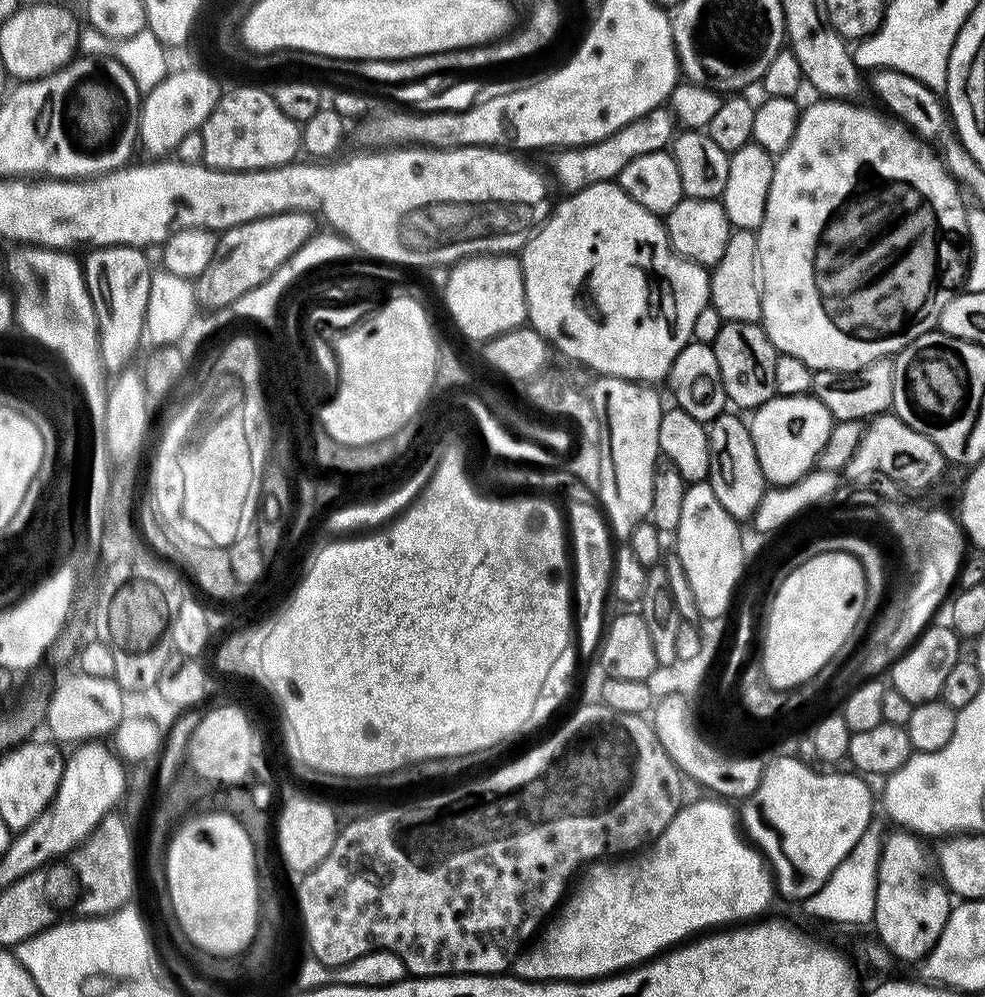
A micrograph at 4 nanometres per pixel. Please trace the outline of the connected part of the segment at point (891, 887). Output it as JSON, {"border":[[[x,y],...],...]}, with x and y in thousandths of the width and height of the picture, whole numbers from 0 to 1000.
{"border":[[[910,832],[897,844],[889,882],[889,921],[887,932],[903,960],[929,968],[944,957],[952,945],[969,910],[969,900],[954,881],[944,851],[933,838]]]}

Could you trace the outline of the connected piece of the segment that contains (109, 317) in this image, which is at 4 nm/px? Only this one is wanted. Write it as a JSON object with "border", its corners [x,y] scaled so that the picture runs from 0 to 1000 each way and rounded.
{"border":[[[118,245],[115,249],[94,249],[88,255],[89,258],[84,258],[83,266],[84,266],[84,274],[85,274],[85,283],[86,287],[89,289],[90,297],[93,300],[94,305],[94,314],[97,317],[98,323],[98,331],[101,333],[101,345],[102,345],[102,355],[103,355],[103,363],[106,364],[106,368],[109,370],[111,374],[118,375],[122,373],[123,370],[127,370],[131,368],[134,356],[138,353],[138,348],[141,347],[142,341],[147,340],[147,321],[149,319],[149,299],[152,295],[152,287],[153,281],[155,277],[155,270],[150,270],[150,261],[145,257],[143,250],[138,247],[131,247],[128,245]]]}

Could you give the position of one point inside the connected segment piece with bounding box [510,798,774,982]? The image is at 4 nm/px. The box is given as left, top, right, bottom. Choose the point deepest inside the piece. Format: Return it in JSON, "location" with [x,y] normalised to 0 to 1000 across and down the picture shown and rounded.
{"location":[713,877]}

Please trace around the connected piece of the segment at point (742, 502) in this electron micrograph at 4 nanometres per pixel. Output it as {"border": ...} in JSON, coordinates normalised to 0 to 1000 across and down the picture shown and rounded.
{"border":[[[734,415],[720,424],[718,430],[721,463],[717,481],[723,486],[725,499],[729,499],[729,504],[733,504],[735,511],[749,524],[762,523],[778,492],[778,482],[765,451],[762,428],[747,417]]]}

